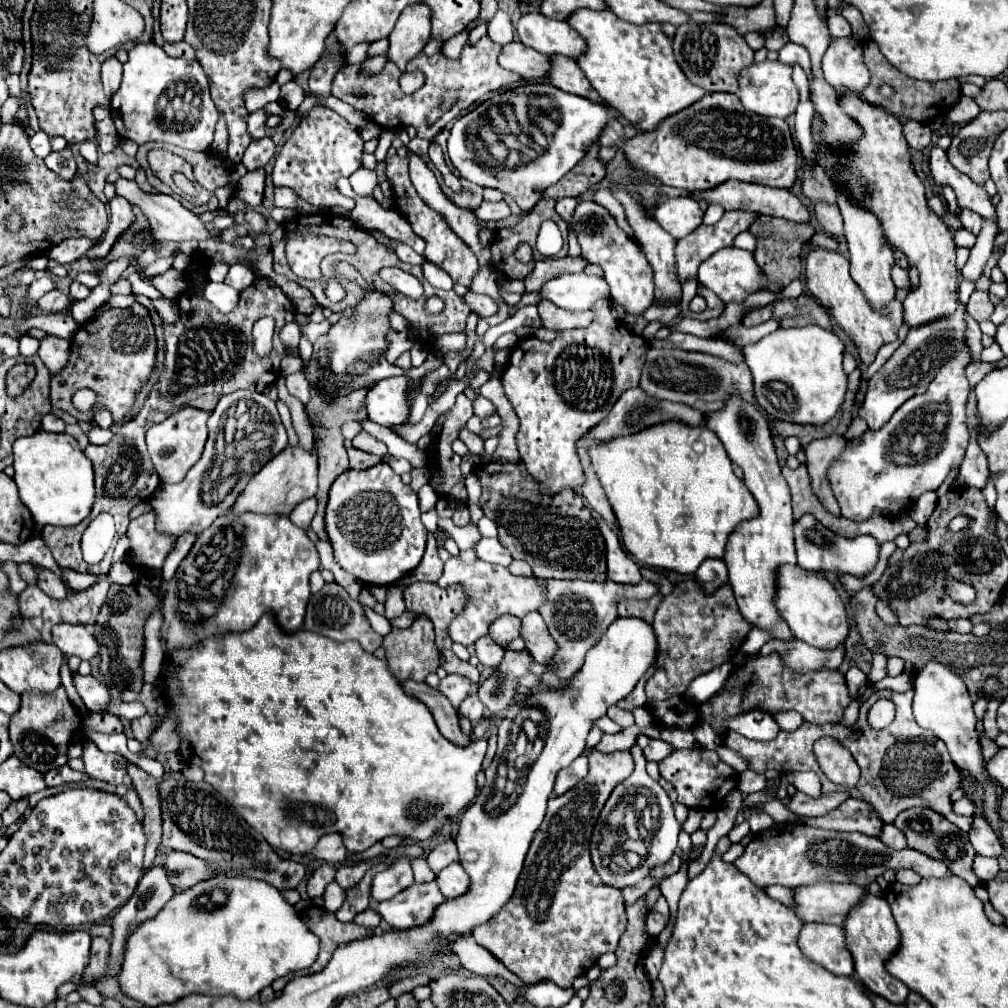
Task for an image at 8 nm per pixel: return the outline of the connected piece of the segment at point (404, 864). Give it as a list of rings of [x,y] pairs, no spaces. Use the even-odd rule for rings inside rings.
[[[401,857],[397,861],[393,861],[393,865],[387,871],[381,871],[375,879],[373,879],[373,887],[371,887],[371,897],[375,901],[385,901],[395,897],[397,893],[401,893],[403,889],[411,887],[415,883],[413,879],[413,871],[409,865],[409,859]]]

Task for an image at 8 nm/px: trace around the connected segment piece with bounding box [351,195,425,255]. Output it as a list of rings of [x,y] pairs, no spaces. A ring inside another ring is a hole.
[[[355,195],[355,209],[351,211],[351,221],[363,229],[379,229],[391,239],[399,239],[413,247],[419,255],[425,251],[425,241],[411,233],[411,225],[399,213],[383,209],[375,197],[359,197]]]

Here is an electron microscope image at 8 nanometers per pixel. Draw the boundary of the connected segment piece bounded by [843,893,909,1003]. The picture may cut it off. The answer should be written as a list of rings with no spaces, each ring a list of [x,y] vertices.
[[[863,893],[859,905],[855,905],[855,909],[851,909],[851,913],[847,913],[847,921],[843,923],[843,933],[845,933],[847,949],[853,955],[855,975],[859,977],[859,981],[867,989],[871,989],[875,995],[887,997],[887,1001],[891,1001],[891,1003],[905,1003],[905,999],[909,995],[907,985],[901,983],[899,979],[891,977],[887,973],[887,969],[883,967],[885,959],[889,959],[889,955],[899,945],[899,931],[897,931],[897,925],[893,921],[889,903],[883,897]]]

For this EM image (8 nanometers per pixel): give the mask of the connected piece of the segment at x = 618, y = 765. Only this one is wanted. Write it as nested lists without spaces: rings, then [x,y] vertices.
[[[589,751],[589,775],[567,793],[559,797],[549,797],[545,819],[533,837],[533,843],[525,859],[525,869],[521,871],[513,897],[495,917],[491,917],[485,925],[479,925],[473,931],[475,941],[489,949],[499,961],[503,961],[505,967],[513,971],[521,981],[537,983],[549,979],[559,987],[571,987],[575,977],[585,975],[597,963],[599,955],[615,951],[617,941],[625,929],[623,895],[619,889],[603,885],[601,877],[595,873],[591,865],[587,845],[591,841],[591,829],[595,827],[595,821],[607,797],[611,795],[617,783],[625,781],[631,775],[631,771],[633,757],[629,751]]]

